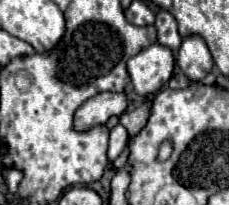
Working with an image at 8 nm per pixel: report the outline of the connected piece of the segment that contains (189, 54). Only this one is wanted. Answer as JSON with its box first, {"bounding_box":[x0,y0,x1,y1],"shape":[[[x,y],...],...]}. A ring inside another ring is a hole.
{"bounding_box":[178,35,212,81],"shape":[[[190,35],[178,49],[178,67],[190,81],[200,81],[212,69],[212,55],[200,35]]]}

